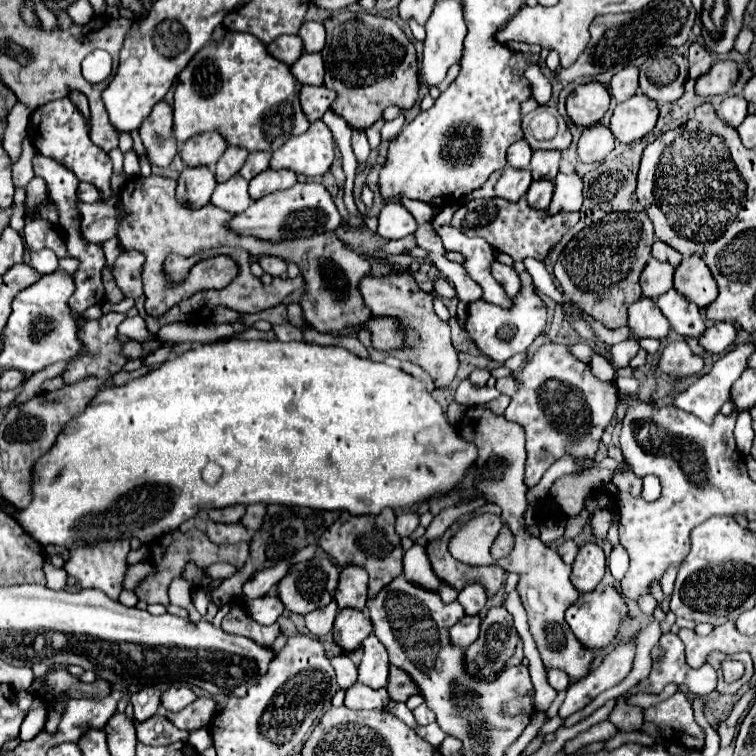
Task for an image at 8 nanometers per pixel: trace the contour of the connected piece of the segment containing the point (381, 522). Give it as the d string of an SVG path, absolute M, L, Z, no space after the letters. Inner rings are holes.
M383 510L383 514L367 518L353 518L351 514L341 512L341 516L323 532L323 538L319 538L319 546L337 564L357 564L369 572L369 598L375 598L379 590L403 574L403 550L401 540L395 534L393 510Z

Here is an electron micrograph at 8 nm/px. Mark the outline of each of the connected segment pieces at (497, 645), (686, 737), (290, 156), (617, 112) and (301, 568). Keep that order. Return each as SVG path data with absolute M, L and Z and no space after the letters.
M497 606L487 612L487 616L481 622L481 634L465 652L465 660L467 660L467 670L471 670L471 674L487 680L497 678L503 668L519 664L523 660L523 642L513 626L513 616L505 610L505 606Z
M675 692L665 702L647 708L645 720L655 722L667 742L675 742L691 750L703 748L705 734L693 720L693 708L689 708L689 700L683 692Z
M313 122L307 134L289 138L271 156L271 168L291 168L297 174L319 176L325 174L335 158L331 130L321 122Z
M637 92L631 100L615 106L609 128L619 142L629 144L651 132L657 124L657 116L659 116L657 104L651 98Z
M315 556L307 562L293 564L285 578L279 580L277 592L289 612L305 616L333 600L337 578L339 568L327 556Z

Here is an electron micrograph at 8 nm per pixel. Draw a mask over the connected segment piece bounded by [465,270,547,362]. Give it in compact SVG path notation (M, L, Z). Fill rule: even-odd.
M525 270L519 276L521 276L521 290L515 298L511 298L511 308L503 308L485 300L477 300L469 304L465 330L469 332L469 336L475 340L475 344L485 356L499 362L505 362L517 352L525 352L531 346L531 342L545 330L545 324L547 324L545 302L537 294L531 274Z

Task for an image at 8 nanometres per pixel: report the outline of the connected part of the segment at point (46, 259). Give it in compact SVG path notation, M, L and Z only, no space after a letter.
M39 250L39 252L31 254L29 266L31 266L35 272L39 272L39 274L51 274L51 272L57 270L59 258L57 258L55 252L51 252L51 250Z

